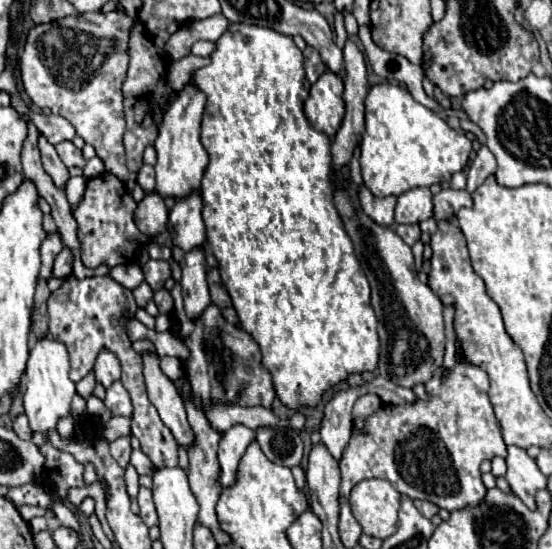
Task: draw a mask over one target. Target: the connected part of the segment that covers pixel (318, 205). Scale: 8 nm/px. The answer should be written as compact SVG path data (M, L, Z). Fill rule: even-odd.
M231 24L227 32L217 40L217 50L211 54L211 64L197 70L195 82L207 94L207 104L203 112L203 124L201 124L201 144L209 154L209 164L201 180L203 222L207 228L207 244L213 250L213 256L217 258L221 280L233 300L241 328L249 332L261 348L261 356L263 356L261 362L273 378L273 388L277 392L277 398L291 410L297 410L301 406L315 408L331 386L345 382L351 374L375 372L381 344L379 344L379 334L377 334L377 318L371 306L369 282L359 268L359 262L353 252L353 244L347 232L343 230L343 222L333 206L333 186L329 180L331 140L325 134L313 130L303 114L303 102L309 96L309 88L311 88L311 84L305 80L303 54L295 46L291 36L273 32L271 28L253 26L253 24Z

